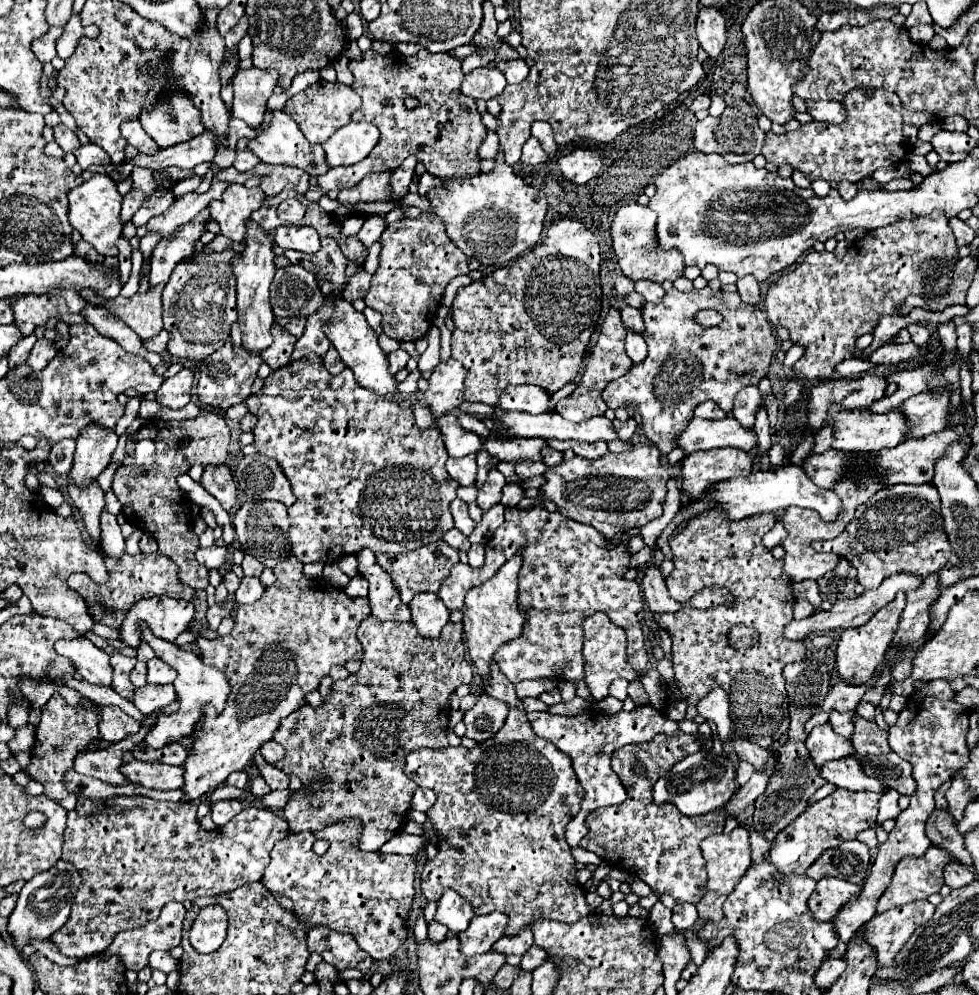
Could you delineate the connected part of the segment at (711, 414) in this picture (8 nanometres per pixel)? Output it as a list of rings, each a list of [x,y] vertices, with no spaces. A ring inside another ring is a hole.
[[[703,402],[695,408],[695,416],[697,418],[705,418],[705,420],[721,420],[725,418],[727,414],[721,412],[721,408],[715,404],[715,402]]]

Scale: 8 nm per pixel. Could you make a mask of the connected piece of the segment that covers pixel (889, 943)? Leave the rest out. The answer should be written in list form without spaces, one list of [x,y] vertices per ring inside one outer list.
[[[927,900],[911,902],[873,916],[857,936],[865,938],[875,948],[879,966],[893,966],[893,956],[903,948],[911,934],[933,916],[933,912],[935,906]]]

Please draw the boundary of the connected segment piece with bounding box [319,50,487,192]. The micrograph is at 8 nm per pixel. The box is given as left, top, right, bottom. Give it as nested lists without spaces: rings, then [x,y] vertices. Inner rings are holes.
[[[367,50],[361,60],[349,60],[349,70],[355,76],[351,88],[363,100],[361,108],[353,112],[353,120],[375,124],[381,138],[371,154],[359,164],[329,168],[327,174],[319,176],[319,188],[327,192],[353,188],[371,172],[391,172],[399,168],[409,154],[415,154],[415,158],[425,164],[425,170],[441,180],[471,178],[479,174],[479,146],[483,144],[487,130],[475,108],[475,100],[463,96],[459,90],[465,76],[461,64],[463,60],[451,52],[433,54],[429,50],[419,50],[415,56],[403,56],[399,52],[381,56],[375,50]],[[407,96],[419,98],[419,106],[411,112],[403,104]]]

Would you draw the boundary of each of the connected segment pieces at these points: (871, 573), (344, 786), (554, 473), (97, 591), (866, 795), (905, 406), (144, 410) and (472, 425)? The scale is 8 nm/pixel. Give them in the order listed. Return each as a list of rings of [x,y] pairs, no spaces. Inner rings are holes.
[[[895,484],[879,490],[875,496],[871,496],[865,504],[861,504],[855,512],[855,518],[847,524],[847,528],[833,540],[827,542],[815,542],[813,544],[819,552],[835,552],[851,562],[851,566],[857,570],[857,580],[867,590],[875,590],[881,586],[881,582],[893,574],[905,572],[913,576],[929,576],[933,572],[939,572],[945,564],[959,564],[957,554],[951,550],[951,544],[945,536],[945,530],[941,528],[941,508],[939,508],[939,494],[931,484]]]
[[[373,616],[365,618],[361,622],[361,626],[357,628],[357,638],[359,642],[363,644],[363,662],[361,662],[361,668],[357,674],[349,674],[345,680],[337,680],[331,684],[331,694],[327,698],[323,698],[323,704],[319,708],[299,708],[297,712],[291,712],[285,720],[281,720],[281,728],[277,728],[277,732],[273,734],[273,740],[277,740],[283,748],[285,748],[285,760],[279,760],[277,764],[273,764],[275,768],[283,770],[285,774],[289,776],[299,776],[303,786],[301,786],[301,792],[295,794],[289,804],[283,808],[285,812],[285,820],[289,824],[291,830],[295,832],[303,832],[303,830],[321,830],[329,824],[337,824],[341,822],[343,818],[345,820],[361,820],[363,822],[363,832],[361,832],[361,840],[359,840],[359,848],[365,850],[365,852],[377,852],[393,834],[399,832],[399,826],[407,820],[407,810],[409,810],[409,802],[411,802],[411,796],[417,788],[417,784],[413,784],[413,780],[407,778],[407,774],[403,772],[403,766],[405,766],[405,756],[413,750],[419,750],[419,748],[447,748],[449,742],[447,742],[447,720],[449,720],[449,696],[461,686],[461,684],[471,684],[471,666],[465,658],[465,644],[463,644],[463,624],[457,622],[449,622],[441,636],[439,638],[423,638],[419,636],[415,624],[411,622],[379,622],[375,620]],[[315,778],[327,778],[329,780],[329,786],[331,790],[319,790],[319,792],[307,792],[311,782]]]
[[[635,444],[627,452],[607,452],[601,460],[571,458],[545,472],[545,484],[539,488],[535,502],[553,502],[563,516],[589,524],[611,540],[615,534],[631,532],[655,520],[663,512],[669,474],[659,460],[659,450],[647,444]]]
[[[155,552],[155,554],[135,554],[135,556],[129,556],[129,554],[125,554],[125,556],[121,556],[121,560],[113,560],[113,558],[107,558],[107,556],[105,556],[105,554],[103,554],[103,560],[105,560],[105,566],[107,566],[107,572],[109,572],[109,582],[107,582],[107,584],[93,584],[93,580],[91,580],[91,578],[89,578],[89,576],[85,576],[85,574],[71,574],[71,578],[69,578],[69,580],[67,580],[67,584],[69,584],[69,588],[75,588],[75,592],[77,592],[77,594],[79,594],[79,596],[81,596],[81,598],[83,598],[83,600],[85,600],[85,602],[87,602],[87,608],[89,608],[89,614],[91,614],[91,616],[93,616],[93,620],[95,620],[95,622],[101,622],[101,624],[105,624],[105,626],[111,626],[111,628],[119,628],[119,626],[121,626],[121,622],[123,622],[123,614],[125,614],[125,610],[127,610],[127,608],[129,608],[129,606],[131,606],[131,604],[133,604],[133,602],[137,602],[137,600],[141,600],[141,598],[149,598],[149,596],[161,596],[161,594],[165,594],[165,596],[169,596],[169,598],[183,598],[183,600],[189,600],[189,602],[191,602],[191,604],[193,604],[193,606],[195,606],[195,616],[193,616],[193,620],[195,620],[195,622],[201,622],[201,624],[205,624],[205,626],[207,626],[207,630],[203,630],[203,632],[196,632],[196,631],[192,631],[192,630],[190,630],[190,629],[189,629],[189,628],[187,628],[187,630],[189,630],[189,631],[191,631],[191,632],[193,632],[193,633],[195,633],[195,634],[197,634],[197,636],[202,636],[202,637],[203,637],[203,638],[209,638],[209,640],[213,640],[213,638],[217,638],[217,632],[215,632],[215,630],[211,630],[211,628],[209,628],[209,624],[207,624],[207,620],[205,620],[205,612],[207,612],[207,602],[205,602],[205,590],[195,590],[195,588],[189,588],[189,586],[187,586],[187,584],[181,584],[181,580],[177,580],[177,572],[179,572],[179,568],[177,568],[177,564],[175,564],[175,562],[173,562],[173,560],[169,560],[169,558],[167,558],[167,556],[163,556],[163,554],[159,554],[159,552]]]
[[[837,788],[825,800],[817,800],[807,806],[807,810],[793,820],[787,828],[783,828],[777,838],[773,840],[767,860],[781,872],[781,874],[805,874],[805,870],[821,856],[827,848],[833,848],[845,840],[857,838],[859,832],[871,828],[877,820],[877,802],[879,792],[853,792]]]
[[[949,392],[941,394],[917,394],[907,398],[901,406],[901,412],[909,416],[909,438],[929,436],[933,432],[941,432],[949,422]]]
[[[143,399],[139,409],[139,416],[143,419],[152,418],[163,406],[157,401]]]
[[[459,414],[458,421],[459,424],[461,424],[461,427],[467,432],[474,432],[483,438],[490,435],[487,426],[481,420],[478,420],[476,417],[470,414]]]

